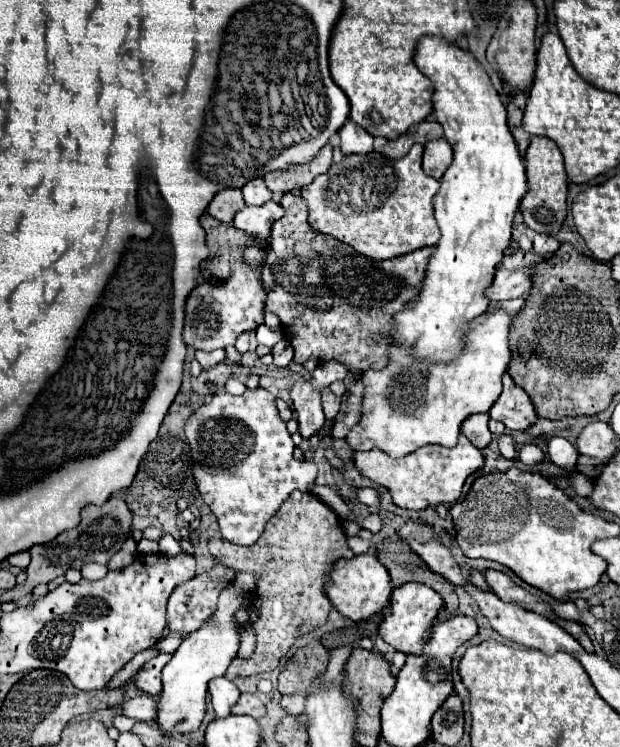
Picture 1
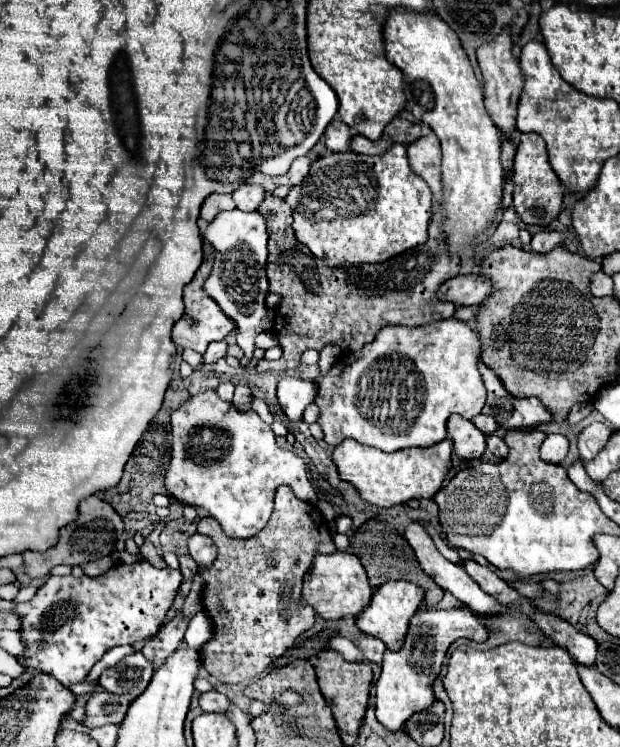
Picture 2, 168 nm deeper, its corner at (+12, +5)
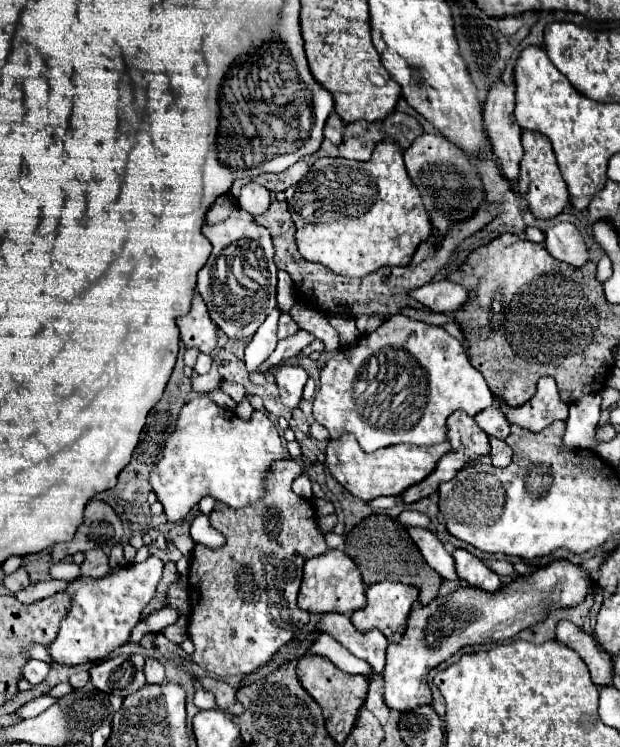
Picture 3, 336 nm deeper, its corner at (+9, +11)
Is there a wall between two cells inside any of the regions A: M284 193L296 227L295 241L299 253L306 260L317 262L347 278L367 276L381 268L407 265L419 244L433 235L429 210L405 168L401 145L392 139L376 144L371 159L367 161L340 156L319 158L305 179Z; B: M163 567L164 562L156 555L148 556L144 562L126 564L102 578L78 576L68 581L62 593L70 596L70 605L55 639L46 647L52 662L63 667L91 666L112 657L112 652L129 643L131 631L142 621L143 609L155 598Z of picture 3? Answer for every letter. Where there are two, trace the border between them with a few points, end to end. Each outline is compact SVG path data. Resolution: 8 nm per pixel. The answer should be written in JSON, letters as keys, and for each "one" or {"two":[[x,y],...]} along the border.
{"A":"one","B":"one"}

